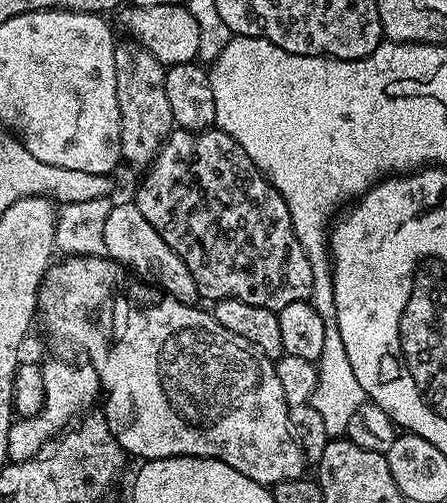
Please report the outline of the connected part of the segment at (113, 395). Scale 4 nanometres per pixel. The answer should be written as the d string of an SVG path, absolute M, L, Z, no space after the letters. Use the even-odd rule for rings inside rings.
M180 301L170 303L168 313L150 315L150 319L148 319L150 325L146 329L148 339L146 339L146 345L144 345L146 349L142 349L142 351L136 349L132 353L128 351L126 353L128 361L124 361L124 357L122 357L118 361L112 361L112 365L104 365L102 380L100 380L102 405L104 401L102 412L104 418L108 421L114 439L118 439L118 443L123 447L125 454L132 456L133 453L134 456L140 457L139 459L209 457L234 467L234 471L242 471L242 475L246 475L246 479L254 479L254 483L269 487L282 483L286 479L298 479L305 476L304 452L300 450L300 444L292 434L290 419L288 418L288 404L286 403L286 395L282 395L282 383L278 380L276 361L267 357L262 351L258 351L258 347L254 347L254 343L246 343L246 339L242 339L242 335L234 335L234 331L226 331L226 327L222 327L222 323L214 320L207 308L200 308L196 305L184 305Z

